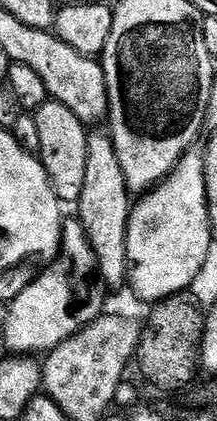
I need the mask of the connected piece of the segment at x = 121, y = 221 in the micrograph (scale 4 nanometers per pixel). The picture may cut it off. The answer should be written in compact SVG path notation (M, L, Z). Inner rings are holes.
M92 131L88 134L86 180L82 186L78 208L80 208L78 210L80 222L84 224L96 256L99 280L104 280L112 289L118 288L120 284L123 286L129 267L126 235L128 234L130 194L126 187L126 175L122 175L122 163L118 163L118 151L114 151L114 143L107 132Z

